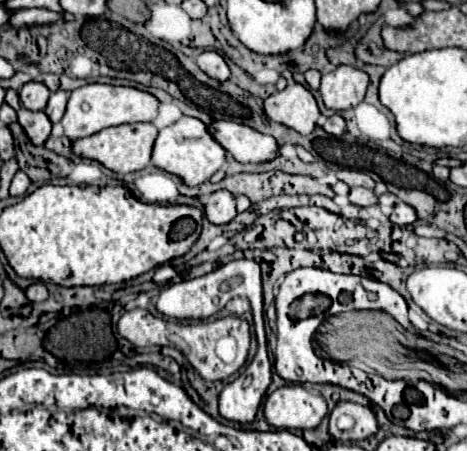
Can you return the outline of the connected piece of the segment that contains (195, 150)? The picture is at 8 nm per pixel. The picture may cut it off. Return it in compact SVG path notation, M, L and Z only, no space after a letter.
M183 116L175 124L159 130L159 136L153 146L153 164L159 170L165 170L169 174L175 174L181 178L187 186L199 186L207 182L225 162L225 150L207 134L207 126L191 116Z

